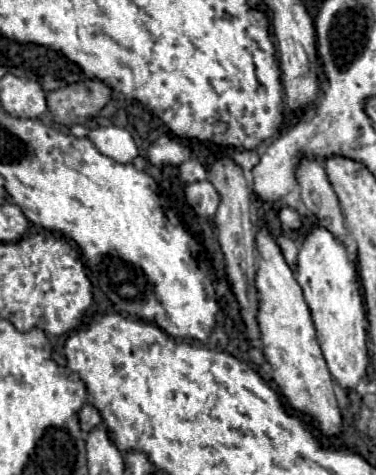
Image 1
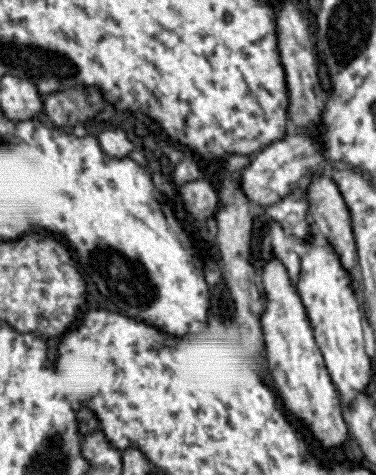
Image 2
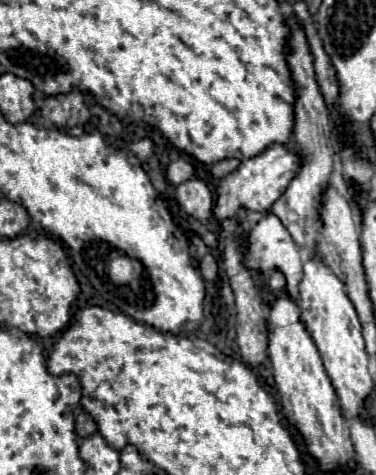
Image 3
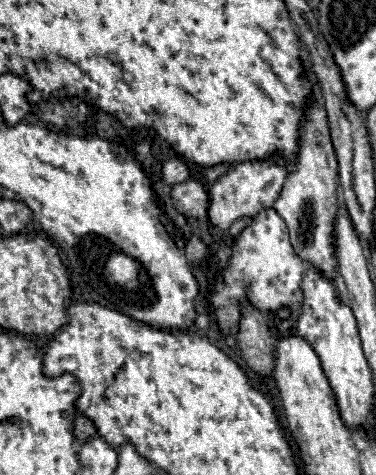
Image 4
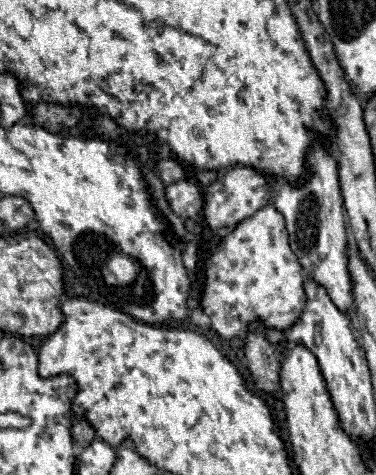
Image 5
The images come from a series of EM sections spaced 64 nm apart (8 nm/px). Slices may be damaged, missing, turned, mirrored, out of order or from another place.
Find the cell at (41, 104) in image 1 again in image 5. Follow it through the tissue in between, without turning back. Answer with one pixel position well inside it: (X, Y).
(5, 88)

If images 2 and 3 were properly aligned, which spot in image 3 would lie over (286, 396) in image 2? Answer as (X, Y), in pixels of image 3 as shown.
(286, 396)

